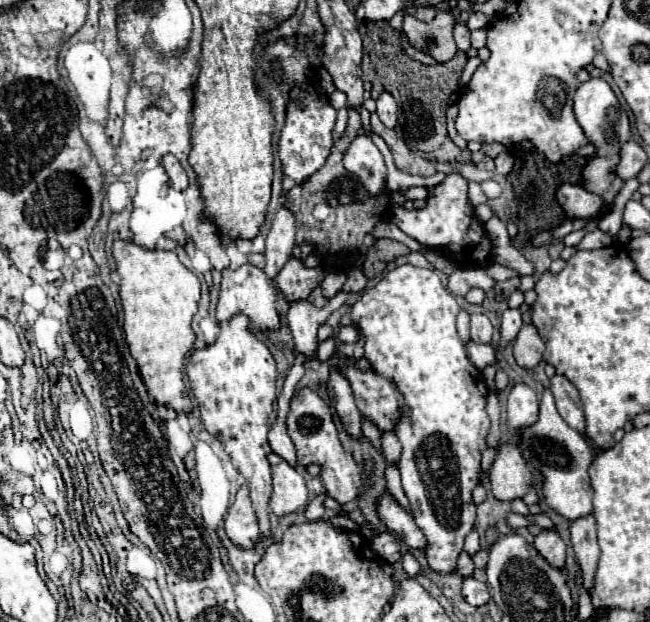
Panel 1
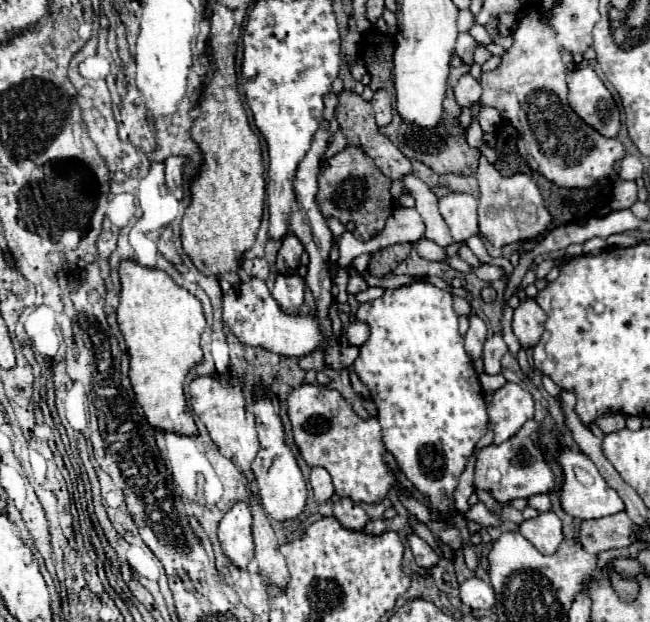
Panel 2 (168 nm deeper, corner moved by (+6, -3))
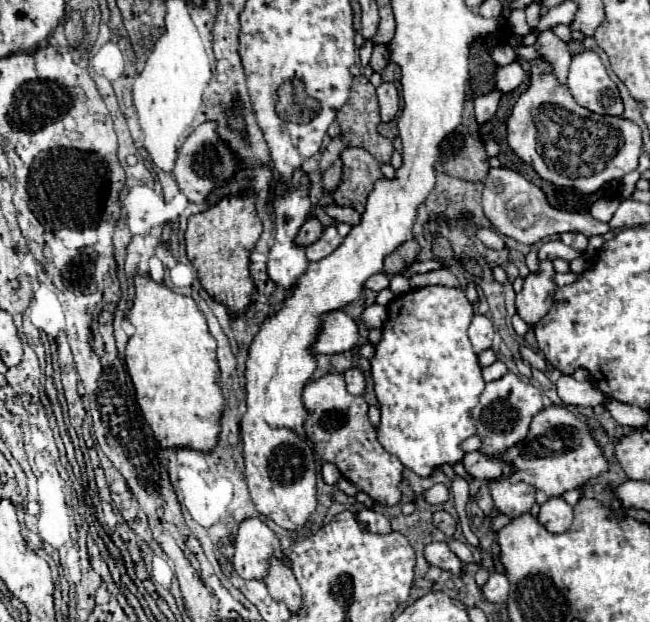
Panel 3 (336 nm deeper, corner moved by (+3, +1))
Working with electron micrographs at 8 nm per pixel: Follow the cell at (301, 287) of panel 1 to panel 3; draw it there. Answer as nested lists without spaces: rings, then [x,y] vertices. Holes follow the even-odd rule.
[[[312,218],[312,220],[302,224],[302,228],[300,228],[300,232],[298,232],[294,242],[298,242],[298,246],[310,246],[322,236],[322,230],[324,230],[322,224],[316,218]]]

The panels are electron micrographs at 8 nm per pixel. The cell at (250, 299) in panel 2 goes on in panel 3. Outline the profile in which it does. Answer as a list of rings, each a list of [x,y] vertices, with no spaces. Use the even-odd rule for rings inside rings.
[[[342,310],[322,316],[322,330],[312,346],[316,354],[338,354],[358,346],[358,326]]]

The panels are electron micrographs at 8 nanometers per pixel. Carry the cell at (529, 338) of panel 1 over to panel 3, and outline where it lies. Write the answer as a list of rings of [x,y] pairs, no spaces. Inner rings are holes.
[[[544,260],[540,262],[540,272],[528,274],[522,292],[516,294],[516,312],[528,326],[534,326],[540,318],[544,318],[554,304],[552,294],[556,290],[556,284],[552,282],[552,276],[552,262]]]

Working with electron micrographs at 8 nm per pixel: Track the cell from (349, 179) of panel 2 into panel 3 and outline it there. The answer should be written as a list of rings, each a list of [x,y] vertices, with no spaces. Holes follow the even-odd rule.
[[[346,148],[340,154],[340,160],[342,160],[342,180],[332,194],[334,204],[350,206],[362,214],[366,198],[374,188],[374,182],[384,178],[380,164],[364,148]]]

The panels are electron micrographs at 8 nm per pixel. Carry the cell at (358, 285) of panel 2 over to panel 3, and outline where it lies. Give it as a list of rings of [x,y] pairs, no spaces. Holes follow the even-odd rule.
[[[374,274],[374,276],[370,276],[370,278],[368,278],[368,282],[364,284],[364,288],[366,288],[366,290],[380,292],[380,290],[388,288],[388,284],[390,284],[390,280],[388,280],[388,276],[386,276],[386,274]]]

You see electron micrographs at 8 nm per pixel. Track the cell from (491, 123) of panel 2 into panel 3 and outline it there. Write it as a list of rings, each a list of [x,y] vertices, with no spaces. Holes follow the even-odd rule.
[[[512,62],[506,66],[496,66],[496,70],[494,70],[494,88],[500,90],[502,94],[516,90],[522,80],[524,80],[524,70],[518,62]]]

